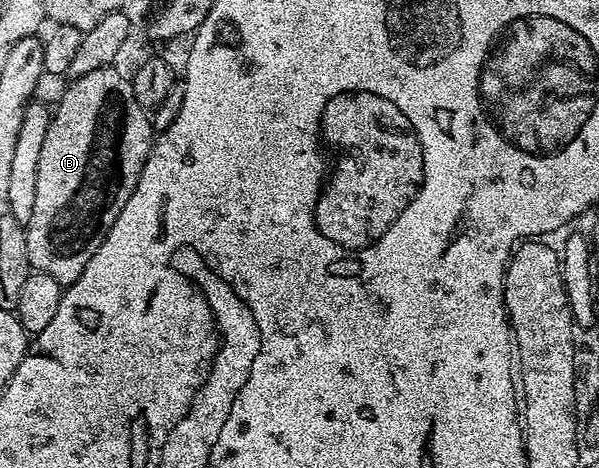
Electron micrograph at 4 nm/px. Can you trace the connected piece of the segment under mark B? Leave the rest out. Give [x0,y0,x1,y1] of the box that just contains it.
[24,64,156,288]

